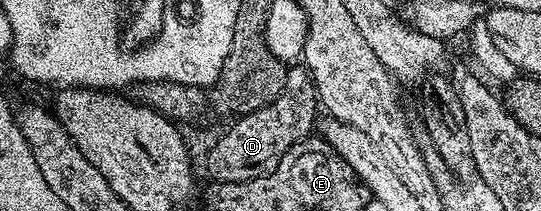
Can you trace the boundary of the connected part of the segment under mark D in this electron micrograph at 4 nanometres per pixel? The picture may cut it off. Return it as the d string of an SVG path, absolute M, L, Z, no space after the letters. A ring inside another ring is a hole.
M295 63L290 66L287 70L287 78L283 81L283 90L277 95L277 99L273 99L265 107L256 109L254 113L249 113L240 116L238 120L234 122L231 126L231 130L212 147L207 153L207 169L211 172L209 175L211 181L248 181L254 177L264 177L267 173L272 173L277 167L277 163L285 155L285 151L289 151L291 145L295 145L297 142L302 141L304 137L308 136L312 132L311 124L315 121L315 109L317 110L317 94L315 92L315 83L311 80L311 72L305 68L302 64Z

